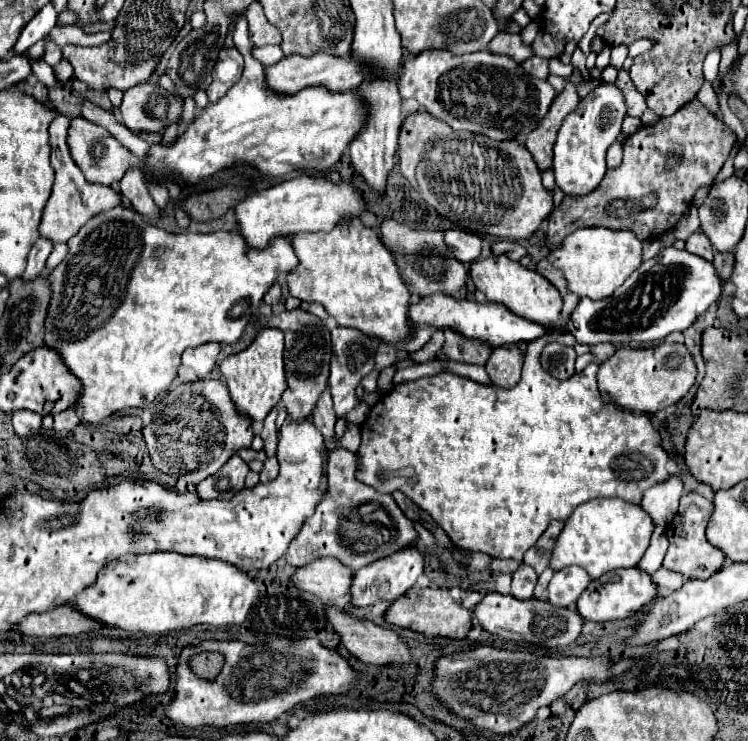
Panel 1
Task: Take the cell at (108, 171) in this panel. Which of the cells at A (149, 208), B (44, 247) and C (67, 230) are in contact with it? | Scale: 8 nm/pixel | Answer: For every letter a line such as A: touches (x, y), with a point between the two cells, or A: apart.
A: touches (127, 171)
B: apart
C: touches (75, 162)

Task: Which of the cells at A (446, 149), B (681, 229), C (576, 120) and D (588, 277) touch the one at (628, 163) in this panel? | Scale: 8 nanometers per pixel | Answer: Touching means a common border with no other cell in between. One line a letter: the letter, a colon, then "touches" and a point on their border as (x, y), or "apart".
A: touches (549, 214)
B: touches (681, 217)
C: touches (590, 190)
D: touches (600, 226)

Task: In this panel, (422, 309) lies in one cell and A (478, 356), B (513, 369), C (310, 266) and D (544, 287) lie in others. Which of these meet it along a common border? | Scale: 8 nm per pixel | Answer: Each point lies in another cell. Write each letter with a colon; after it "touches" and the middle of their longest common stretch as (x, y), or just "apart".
A: touches (469, 337)
B: touches (503, 345)
C: touches (410, 318)
D: touches (519, 314)

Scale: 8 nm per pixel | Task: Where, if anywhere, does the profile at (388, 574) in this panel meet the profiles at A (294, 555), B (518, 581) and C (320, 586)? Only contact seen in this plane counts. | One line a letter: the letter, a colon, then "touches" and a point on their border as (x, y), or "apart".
A: touches (386, 556)
B: apart
C: touches (350, 586)

